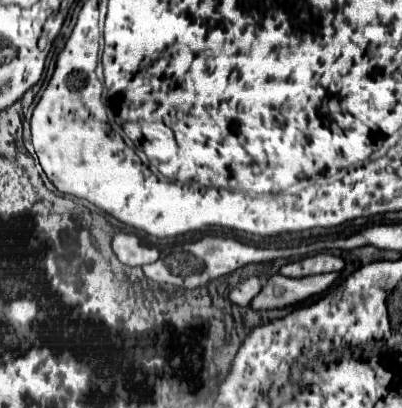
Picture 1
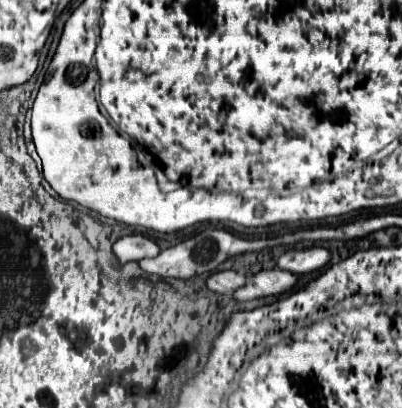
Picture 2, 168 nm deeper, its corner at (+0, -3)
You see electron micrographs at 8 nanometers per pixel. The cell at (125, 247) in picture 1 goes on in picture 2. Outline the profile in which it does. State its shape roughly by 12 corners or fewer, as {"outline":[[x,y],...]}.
{"outline":[[125,235],[113,243],[119,263],[157,257],[159,247],[143,235]]}

